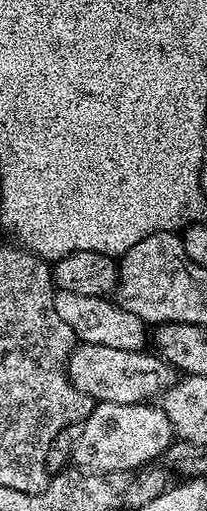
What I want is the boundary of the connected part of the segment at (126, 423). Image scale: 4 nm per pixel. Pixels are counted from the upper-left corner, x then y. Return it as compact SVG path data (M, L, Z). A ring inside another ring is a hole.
M98 403L80 430L74 443L75 464L94 473L145 468L157 455L165 456L176 435L161 406L150 403Z

